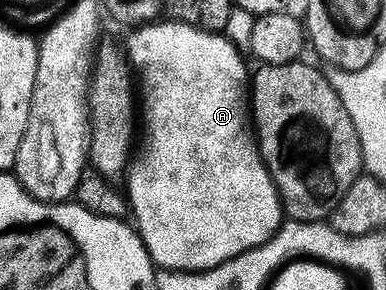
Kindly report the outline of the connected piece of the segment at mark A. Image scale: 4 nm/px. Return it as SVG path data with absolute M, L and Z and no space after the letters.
M164 18L151 24L141 24L133 27L129 32L132 33L128 36L128 44L126 43L126 55L138 77L138 96L142 101L144 145L141 148L139 145L134 159L127 169L128 188L126 187L126 195L134 220L136 216L134 227L140 239L144 241L144 249L151 256L153 265L173 272L204 272L207 268L217 268L219 264L224 264L230 258L248 252L251 248L262 246L280 229L282 209L278 190L274 186L268 167L264 165L264 159L260 156L257 133L250 123L250 96L246 91L250 84L250 68L248 72L239 50L227 40L227 35L203 32L192 28L189 24L178 24L171 18Z

